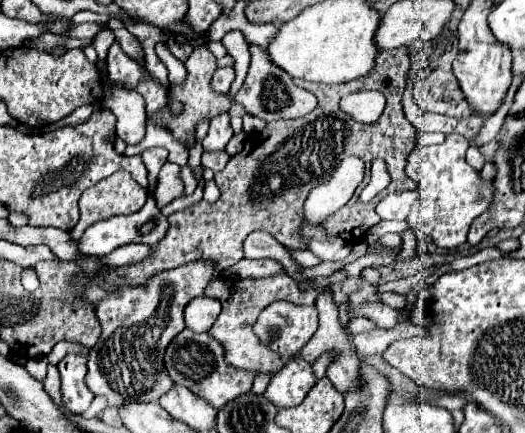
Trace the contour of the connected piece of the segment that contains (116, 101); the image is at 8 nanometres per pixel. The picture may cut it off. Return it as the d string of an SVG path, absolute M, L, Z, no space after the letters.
M107 83L113 91L113 97L105 101L105 107L111 109L117 117L117 137L129 145L139 145L145 137L145 101L139 93L127 87L115 87Z

